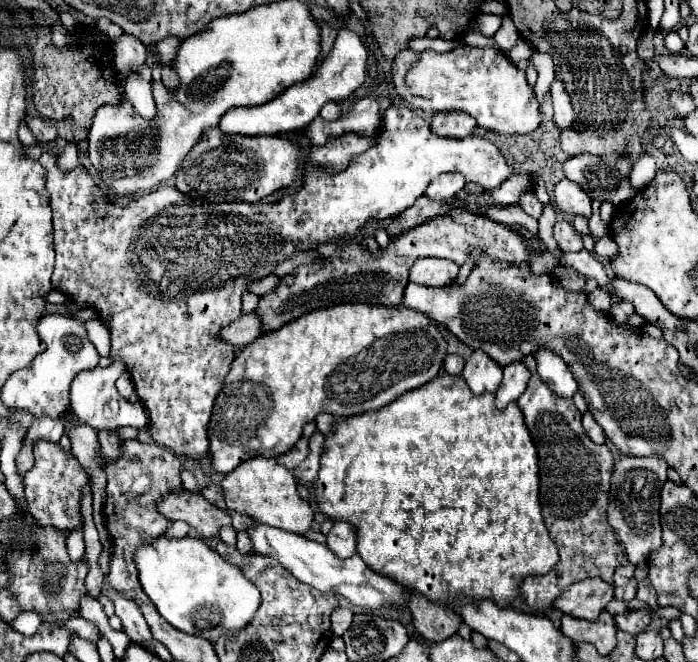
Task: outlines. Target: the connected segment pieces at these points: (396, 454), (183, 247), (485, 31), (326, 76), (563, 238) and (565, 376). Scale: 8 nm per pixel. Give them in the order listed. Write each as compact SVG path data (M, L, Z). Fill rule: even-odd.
M442 375L432 379L430 383L404 393L402 397L394 399L394 403L378 409L366 411L354 417L340 417L332 427L332 435L325 438L322 457L320 457L320 471L314 487L314 499L318 509L334 519L346 521L356 531L356 549L358 555L366 561L366 565L382 575L394 575L394 579L402 579L406 587L414 587L420 595L428 597L434 603L448 603L454 595L470 595L478 599L492 599L498 607L510 607L520 597L520 583L528 575L546 575L558 563L558 549L554 541L548 537L544 527L544 519L540 515L540 501L538 501L538 457L536 447L526 431L526 423L522 419L522 411L518 411L516 403L510 403L504 411L494 407L494 395L474 395L466 385L464 377Z
M392 105L388 107L388 123L384 133L380 135L378 145L370 147L370 151L358 155L358 159L354 159L354 163L336 175L330 175L322 169L314 169L308 167L306 169L306 177L302 187L296 193L290 193L286 199L278 201L278 203L264 203L264 205L250 205L250 203L210 203L210 201L202 201L202 199L166 199L166 187L160 187L158 191L146 193L140 199L130 201L126 207L118 205L118 203L102 203L100 201L100 189L96 187L94 177L88 173L84 167L76 167L70 173L62 173L58 167L58 155L54 151L50 151L48 147L44 147L44 155L38 159L46 171L48 171L48 179L46 179L46 187L50 191L52 197L52 213L54 213L54 247L56 247L56 267L54 267L54 275L52 275L52 283L56 291L66 293L74 303L80 303L84 307L94 307L102 321L110 327L110 337L112 337L112 359L120 359L128 373L134 377L134 387L136 393L142 401L142 405L148 411L150 417L150 435L152 439L162 445L162 447L172 447L174 453L184 453L190 457L202 457L208 455L208 437L206 437L206 427L210 421L210 413L214 407L214 399L218 395L218 391L222 389L222 381L226 377L226 373L230 371L230 365L234 361L234 349L228 343L222 343L216 335L222 327L226 327L226 323L234 321L240 315L240 297L246 291L246 283L248 281L256 281L268 273L274 271L274 267L288 259L294 251L308 251L312 249L314 243L330 243L336 239L354 239L358 231L366 229L368 225L380 225L380 223L368 223L368 221L386 221L386 217L396 217L398 213L402 213L404 209L412 207L414 201L424 195L428 183L438 177L440 173L462 173L464 179L468 183L476 183L482 189L494 189L500 183L504 183L510 175L512 175L512 167L508 165L506 157L496 149L496 145L480 135L468 135L464 139L448 139L448 137L436 137L428 123L418 117L410 107L400 107L400 105ZM100 213L108 213L108 217L96 217Z
M480 15L478 17L480 33L486 37L492 37L500 29L500 23L502 23L502 19L498 15Z
M344 27L344 29L340 29L332 51L326 55L324 63L318 67L318 73L314 73L308 81L292 85L290 89L286 89L282 95L272 99L270 103L264 103L258 107L242 107L242 109L226 111L226 115L222 115L218 127L224 133L240 133L240 135L250 135L250 137L252 135L284 135L284 133L298 131L318 117L324 103L344 101L364 83L366 61L368 61L366 45L354 31Z
M558 221L554 225L554 239L558 241L558 245L560 245L560 249L564 253L566 251L582 251L584 249L582 235L568 221Z
M540 349L536 353L536 361L538 361L538 375L550 387L550 391L562 399L572 399L578 387L566 363L562 363L562 359L548 349Z

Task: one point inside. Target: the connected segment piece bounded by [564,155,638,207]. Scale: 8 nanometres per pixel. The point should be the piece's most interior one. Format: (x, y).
(596, 178)

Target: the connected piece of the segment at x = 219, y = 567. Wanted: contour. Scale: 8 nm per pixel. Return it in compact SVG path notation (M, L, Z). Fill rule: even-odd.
M160 535L152 543L144 543L134 551L134 563L138 569L138 579L144 589L144 593L150 597L150 601L156 605L158 613L178 631L190 633L190 635L200 635L204 639L218 639L224 631L230 629L242 629L250 619L254 617L256 609L260 607L260 593L252 581L248 581L242 571L224 561L212 547L208 547L202 539L198 537L166 537Z

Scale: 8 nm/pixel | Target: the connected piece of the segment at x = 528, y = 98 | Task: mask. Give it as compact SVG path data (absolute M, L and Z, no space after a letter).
M464 45L442 55L436 51L416 53L406 49L396 55L392 73L398 95L422 111L464 111L476 119L478 127L496 133L528 135L542 123L540 103L526 81L526 73L496 47L480 49Z

